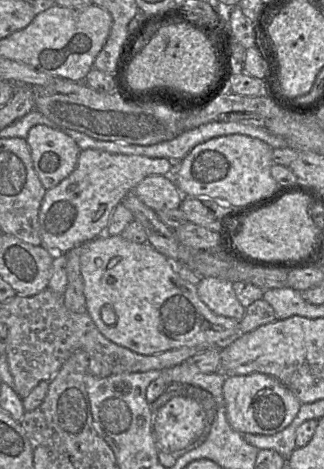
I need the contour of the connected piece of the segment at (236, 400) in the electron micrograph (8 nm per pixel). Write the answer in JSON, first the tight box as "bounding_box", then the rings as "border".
{"bounding_box":[223,372,302,434],"border":[[[258,372],[226,376],[223,396],[226,404],[227,420],[230,426],[240,434],[276,434],[293,421],[302,404],[279,380]]]}

